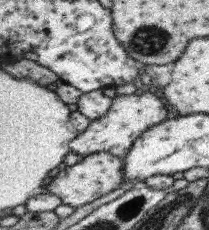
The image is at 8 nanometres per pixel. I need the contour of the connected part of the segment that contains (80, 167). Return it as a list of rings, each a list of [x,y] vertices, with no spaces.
[[[93,153],[89,156],[83,156],[81,161],[72,166],[66,166],[65,169],[58,170],[53,175],[53,180],[44,187],[44,191],[57,195],[62,203],[71,205],[76,209],[122,185],[124,179],[123,160],[122,157],[111,153]]]

